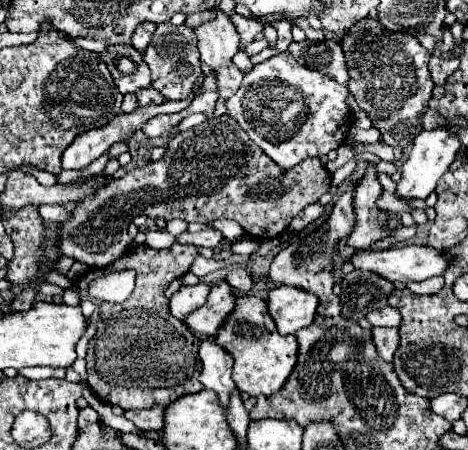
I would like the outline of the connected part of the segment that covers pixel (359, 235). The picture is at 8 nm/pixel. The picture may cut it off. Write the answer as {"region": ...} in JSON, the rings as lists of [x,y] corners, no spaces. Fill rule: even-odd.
{"region":[[[375,163],[367,165],[365,175],[361,177],[355,193],[353,193],[353,211],[357,215],[355,229],[347,239],[347,245],[361,251],[369,249],[371,243],[385,237],[385,229],[379,225],[379,207],[375,205],[375,199],[381,195],[383,187],[377,181],[377,169]]]}

